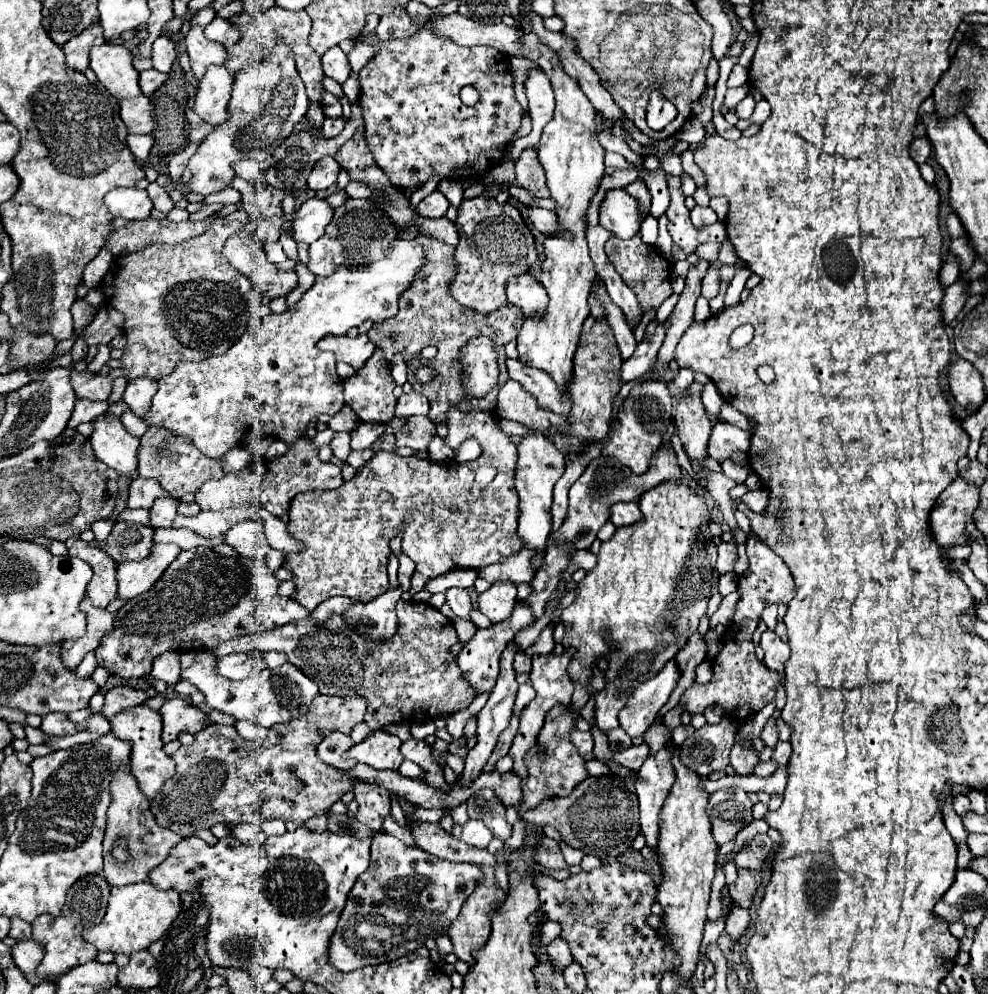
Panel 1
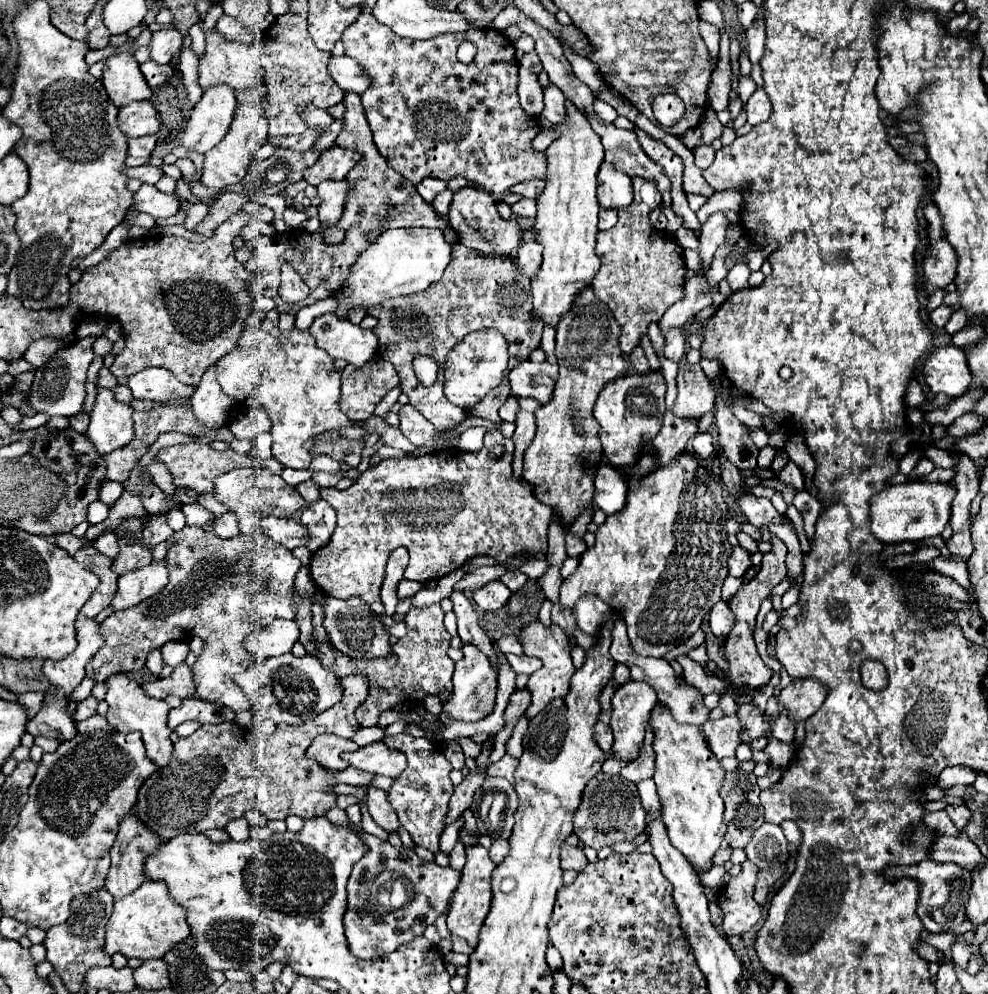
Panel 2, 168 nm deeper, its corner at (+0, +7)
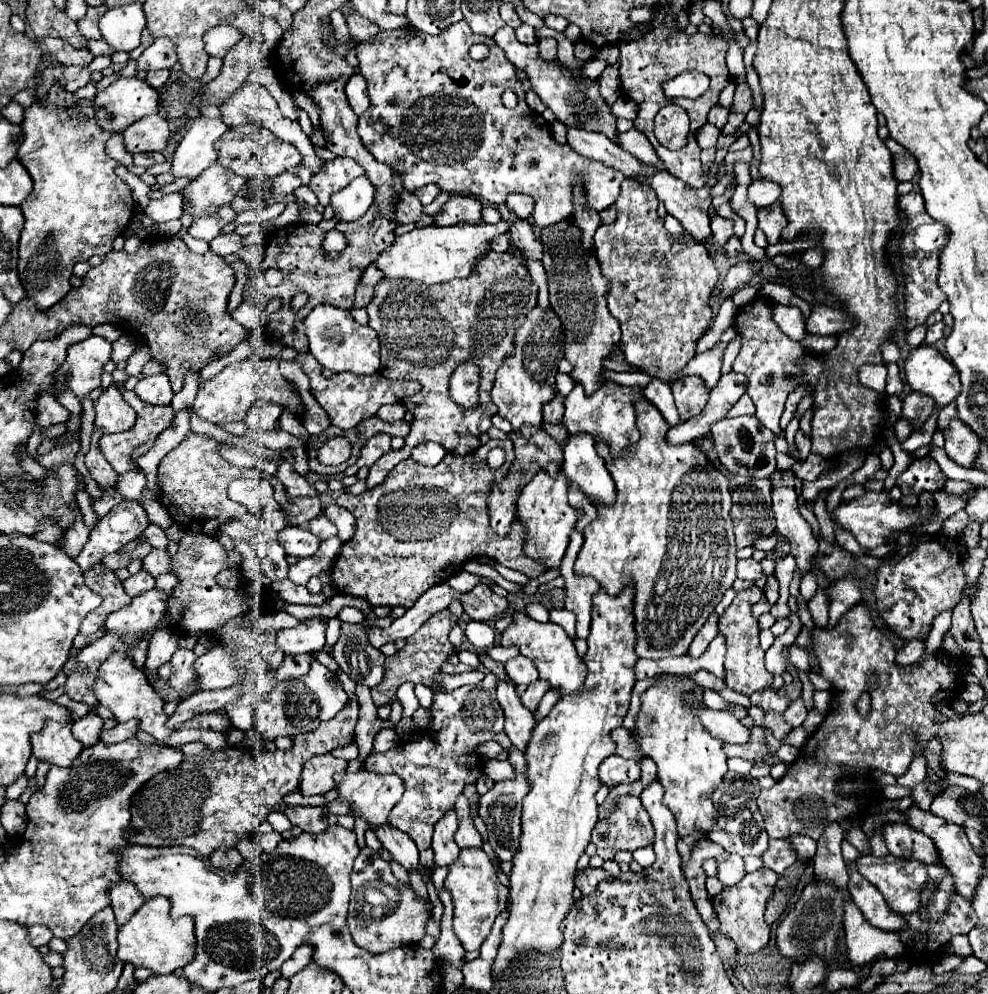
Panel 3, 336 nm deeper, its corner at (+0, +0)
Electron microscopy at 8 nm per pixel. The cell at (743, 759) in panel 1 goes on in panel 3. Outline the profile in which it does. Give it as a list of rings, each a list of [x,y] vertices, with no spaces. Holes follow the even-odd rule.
[[[773,688],[769,690],[761,690],[761,692],[755,692],[751,696],[751,704],[759,706],[765,714],[767,712],[775,712],[775,714],[783,714],[785,708],[789,706],[789,700],[787,698],[779,698],[777,692]]]

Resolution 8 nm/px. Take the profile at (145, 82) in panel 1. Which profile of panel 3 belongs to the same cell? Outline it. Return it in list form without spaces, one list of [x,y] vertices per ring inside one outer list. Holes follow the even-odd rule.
[[[151,70],[151,72],[147,72],[147,84],[149,86],[153,86],[153,88],[161,88],[165,82],[167,82],[167,78],[169,78],[169,70]]]

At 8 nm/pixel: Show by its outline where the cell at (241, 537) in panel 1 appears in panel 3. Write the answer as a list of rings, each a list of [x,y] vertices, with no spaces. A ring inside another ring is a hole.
[[[287,526],[279,532],[279,544],[285,548],[287,554],[307,558],[313,556],[319,550],[319,538],[313,536],[307,528],[299,526]]]

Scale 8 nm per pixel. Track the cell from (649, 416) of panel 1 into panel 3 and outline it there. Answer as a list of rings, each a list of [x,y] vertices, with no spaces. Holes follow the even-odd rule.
[[[605,382],[595,394],[585,396],[583,388],[575,384],[571,394],[565,398],[563,422],[571,434],[591,434],[595,442],[605,442],[609,446],[611,456],[617,456],[621,454],[621,450],[629,448],[639,440],[639,432],[635,428],[635,402],[641,398],[643,388],[639,386],[619,386],[615,382]]]

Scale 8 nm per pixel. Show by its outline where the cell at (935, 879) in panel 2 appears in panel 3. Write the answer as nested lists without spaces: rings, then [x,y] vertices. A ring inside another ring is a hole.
[[[891,854],[887,856],[859,856],[857,858],[859,872],[883,894],[887,906],[895,914],[919,914],[919,918],[943,918],[947,914],[947,906],[951,904],[951,892],[955,892],[955,884],[951,880],[949,870],[941,864],[923,864],[923,862],[907,862],[899,860]]]

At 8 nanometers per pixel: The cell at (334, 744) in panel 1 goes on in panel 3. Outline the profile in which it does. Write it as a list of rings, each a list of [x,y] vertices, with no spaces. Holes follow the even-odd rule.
[[[333,754],[313,756],[303,764],[299,790],[307,796],[325,794],[335,788],[333,776],[337,772],[345,772],[345,770],[347,770],[347,760],[343,760],[343,758],[337,758]]]

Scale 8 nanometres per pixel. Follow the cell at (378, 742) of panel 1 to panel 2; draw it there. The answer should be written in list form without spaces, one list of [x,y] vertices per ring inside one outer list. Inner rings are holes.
[[[381,741],[361,747],[355,753],[347,753],[343,755],[343,759],[349,761],[349,765],[353,765],[355,769],[385,775],[391,779],[397,779],[401,771],[407,767],[407,757],[403,753],[387,751],[387,747]]]

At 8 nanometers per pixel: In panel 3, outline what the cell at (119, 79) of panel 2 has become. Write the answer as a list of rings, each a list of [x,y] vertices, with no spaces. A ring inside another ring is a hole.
[[[119,76],[105,90],[95,94],[95,116],[101,128],[121,132],[137,118],[157,112],[157,90],[137,76]]]

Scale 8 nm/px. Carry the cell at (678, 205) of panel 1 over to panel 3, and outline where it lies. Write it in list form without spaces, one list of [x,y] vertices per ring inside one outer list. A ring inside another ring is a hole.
[[[633,128],[633,130],[629,130],[625,134],[617,134],[617,136],[619,136],[619,144],[627,152],[635,154],[635,158],[639,158],[641,162],[647,162],[649,166],[655,166],[657,170],[665,170],[663,162],[659,162],[659,156],[655,154],[651,142],[647,140],[647,136],[643,132],[639,132],[639,130]]]

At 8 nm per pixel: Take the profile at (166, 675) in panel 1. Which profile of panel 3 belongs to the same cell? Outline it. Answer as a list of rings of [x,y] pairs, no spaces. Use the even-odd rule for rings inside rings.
[[[177,648],[173,658],[171,658],[171,666],[173,666],[173,674],[169,684],[179,692],[191,686],[191,682],[195,682],[195,672],[193,672],[193,662],[195,662],[195,654],[193,650],[185,650],[185,648]]]

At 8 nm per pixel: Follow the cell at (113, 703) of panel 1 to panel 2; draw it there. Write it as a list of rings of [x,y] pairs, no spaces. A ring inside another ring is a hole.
[[[181,663],[173,669],[173,673],[167,679],[157,679],[153,683],[143,683],[143,689],[147,695],[155,699],[165,699],[167,695],[175,695],[181,699],[195,695],[195,681],[193,681],[193,669],[187,663]]]

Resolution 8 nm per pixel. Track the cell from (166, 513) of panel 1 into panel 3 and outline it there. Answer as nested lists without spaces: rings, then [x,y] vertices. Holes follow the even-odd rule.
[[[153,548],[151,554],[147,554],[147,558],[143,558],[143,570],[147,570],[151,576],[159,576],[163,572],[171,572],[171,566],[169,566],[169,554],[167,550],[159,550],[159,548]]]

